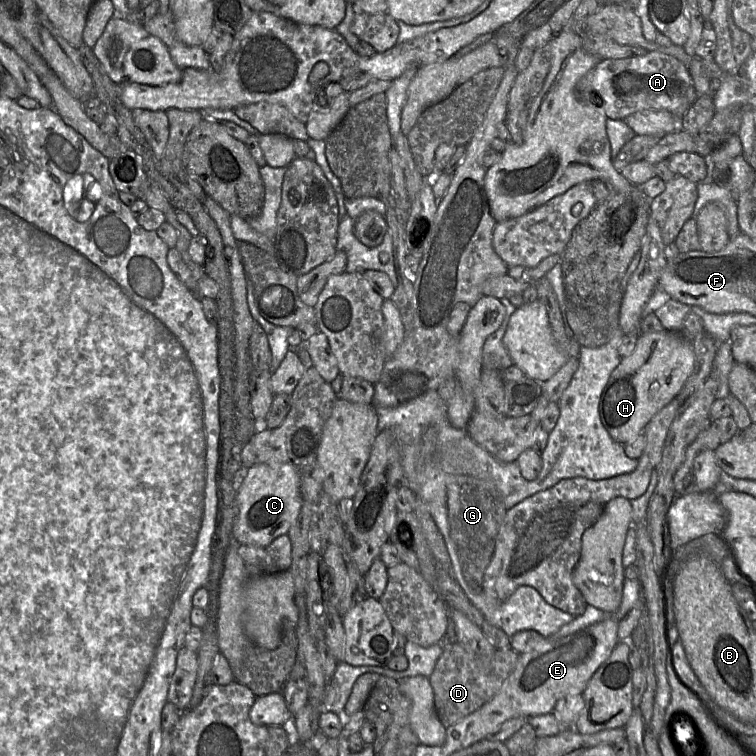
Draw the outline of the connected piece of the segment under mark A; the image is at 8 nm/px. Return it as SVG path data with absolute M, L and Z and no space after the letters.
M648 51L643 56L601 59L578 81L577 95L595 102L595 105L603 108L607 118L613 120L624 120L633 113L646 110L665 110L674 115L683 116L698 96L686 65L675 57L658 51Z

